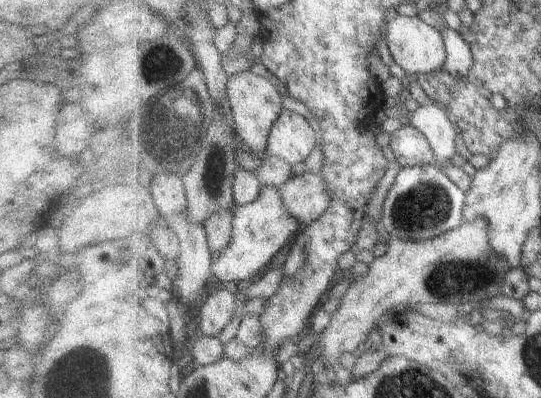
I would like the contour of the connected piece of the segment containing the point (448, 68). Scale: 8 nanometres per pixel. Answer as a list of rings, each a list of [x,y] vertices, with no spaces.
[[[445,27],[442,33],[448,52],[444,71],[459,78],[467,78],[475,68],[475,54],[471,44],[455,28]]]

